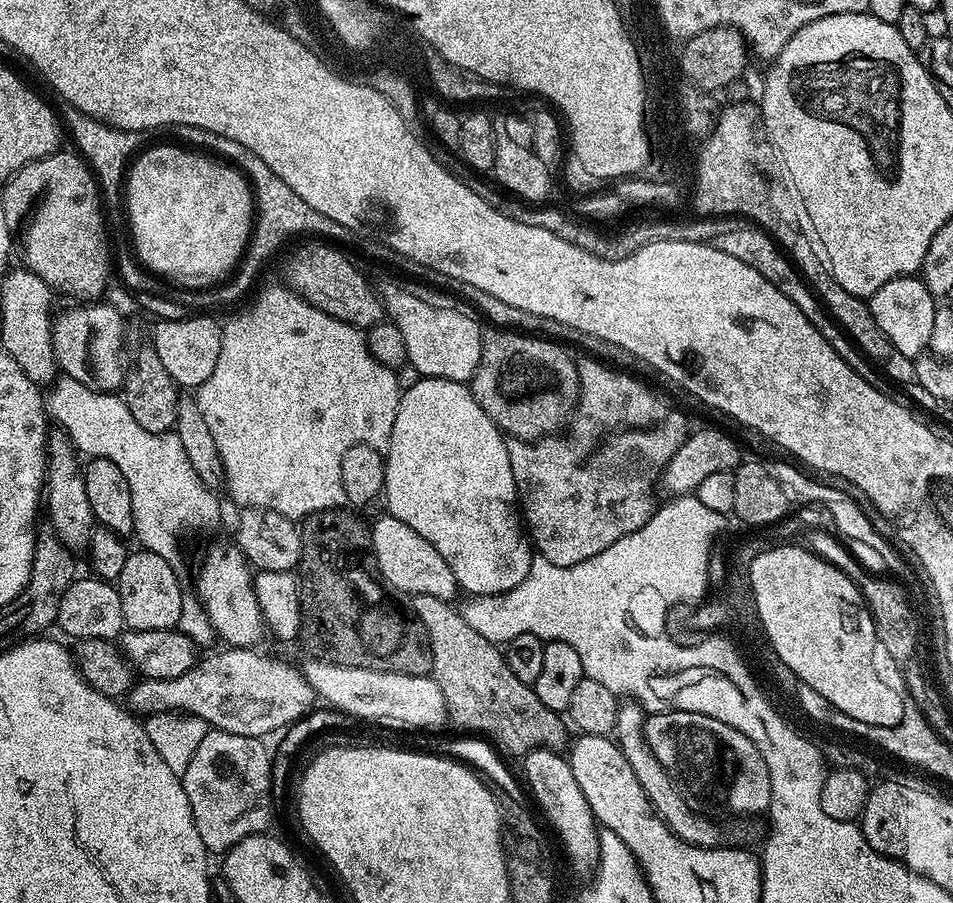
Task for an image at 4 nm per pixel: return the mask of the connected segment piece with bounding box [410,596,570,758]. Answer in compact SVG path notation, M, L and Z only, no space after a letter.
M412 596L410 602L412 602L411 615L420 620L424 629L428 631L432 651L430 675L442 690L442 698L448 707L448 718L453 725L456 723L458 727L465 728L463 730L465 733L479 734L505 757L508 755L523 758L529 752L535 752L537 748L560 750L563 749L564 743L564 747L569 743L569 729L561 713L542 706L535 687L518 682L518 678L514 678L514 670L510 670L505 653L497 645L486 642L486 638L482 638L478 630L466 626L466 618L462 618L459 607L442 598L429 596Z

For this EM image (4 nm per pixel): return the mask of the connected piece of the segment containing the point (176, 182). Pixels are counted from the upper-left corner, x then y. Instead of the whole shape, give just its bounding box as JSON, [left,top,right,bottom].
[124,144,254,290]

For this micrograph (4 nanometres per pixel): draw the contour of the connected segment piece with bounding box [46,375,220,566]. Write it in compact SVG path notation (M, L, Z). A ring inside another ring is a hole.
M61 375L59 379L51 385L50 391L52 391L52 393L47 393L46 396L47 415L51 417L51 419L53 416L53 418L60 423L57 425L72 439L72 444L75 446L77 453L83 454L88 458L106 458L110 462L114 462L114 466L118 466L118 470L122 470L122 474L126 474L126 482L130 482L130 502L134 506L133 531L135 539L140 539L139 547L154 554L162 554L162 558L166 558L174 566L179 565L180 539L182 539L191 528L212 528L220 520L220 500L215 496L217 493L213 491L213 489L207 488L202 482L202 478L198 478L198 474L194 471L194 466L190 466L190 458L186 458L186 450L182 450L182 438L178 438L175 431L163 432L162 434L150 434L150 430L144 429L143 426L136 421L134 414L130 414L130 410L124 405L123 399L121 399L119 395L111 392L99 392L69 376Z

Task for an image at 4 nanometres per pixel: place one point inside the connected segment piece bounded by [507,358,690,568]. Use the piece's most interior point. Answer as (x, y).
(575, 505)

